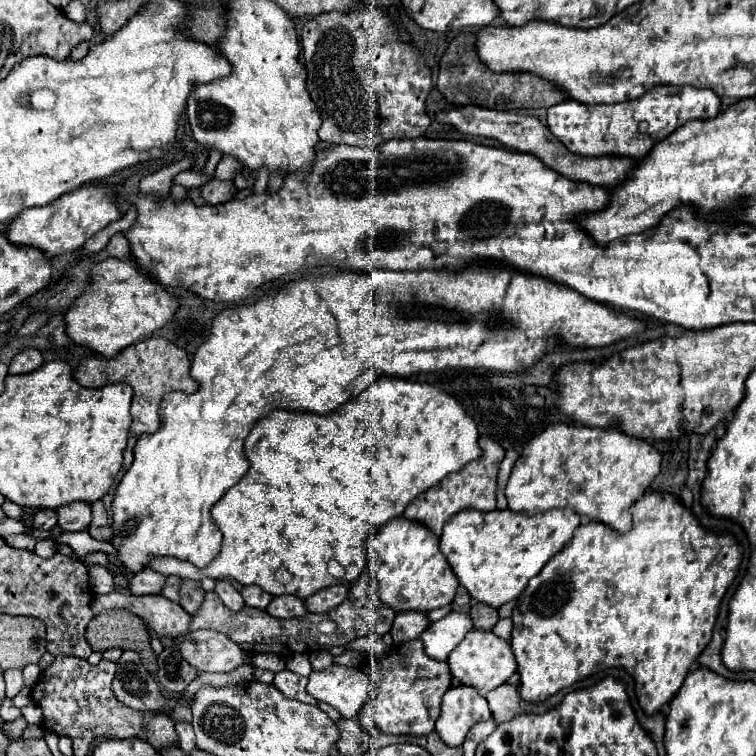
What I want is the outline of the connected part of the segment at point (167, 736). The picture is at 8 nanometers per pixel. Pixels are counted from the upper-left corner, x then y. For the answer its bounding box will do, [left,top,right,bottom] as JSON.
[147,714,177,750]

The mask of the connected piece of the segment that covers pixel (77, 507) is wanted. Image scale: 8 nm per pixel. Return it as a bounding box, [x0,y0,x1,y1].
[57,502,91,532]

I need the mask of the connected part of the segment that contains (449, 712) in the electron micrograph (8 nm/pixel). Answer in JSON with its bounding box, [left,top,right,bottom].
[435,686,491,748]

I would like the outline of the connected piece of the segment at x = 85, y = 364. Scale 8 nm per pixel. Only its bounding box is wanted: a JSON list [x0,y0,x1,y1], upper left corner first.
[75,336,199,470]

